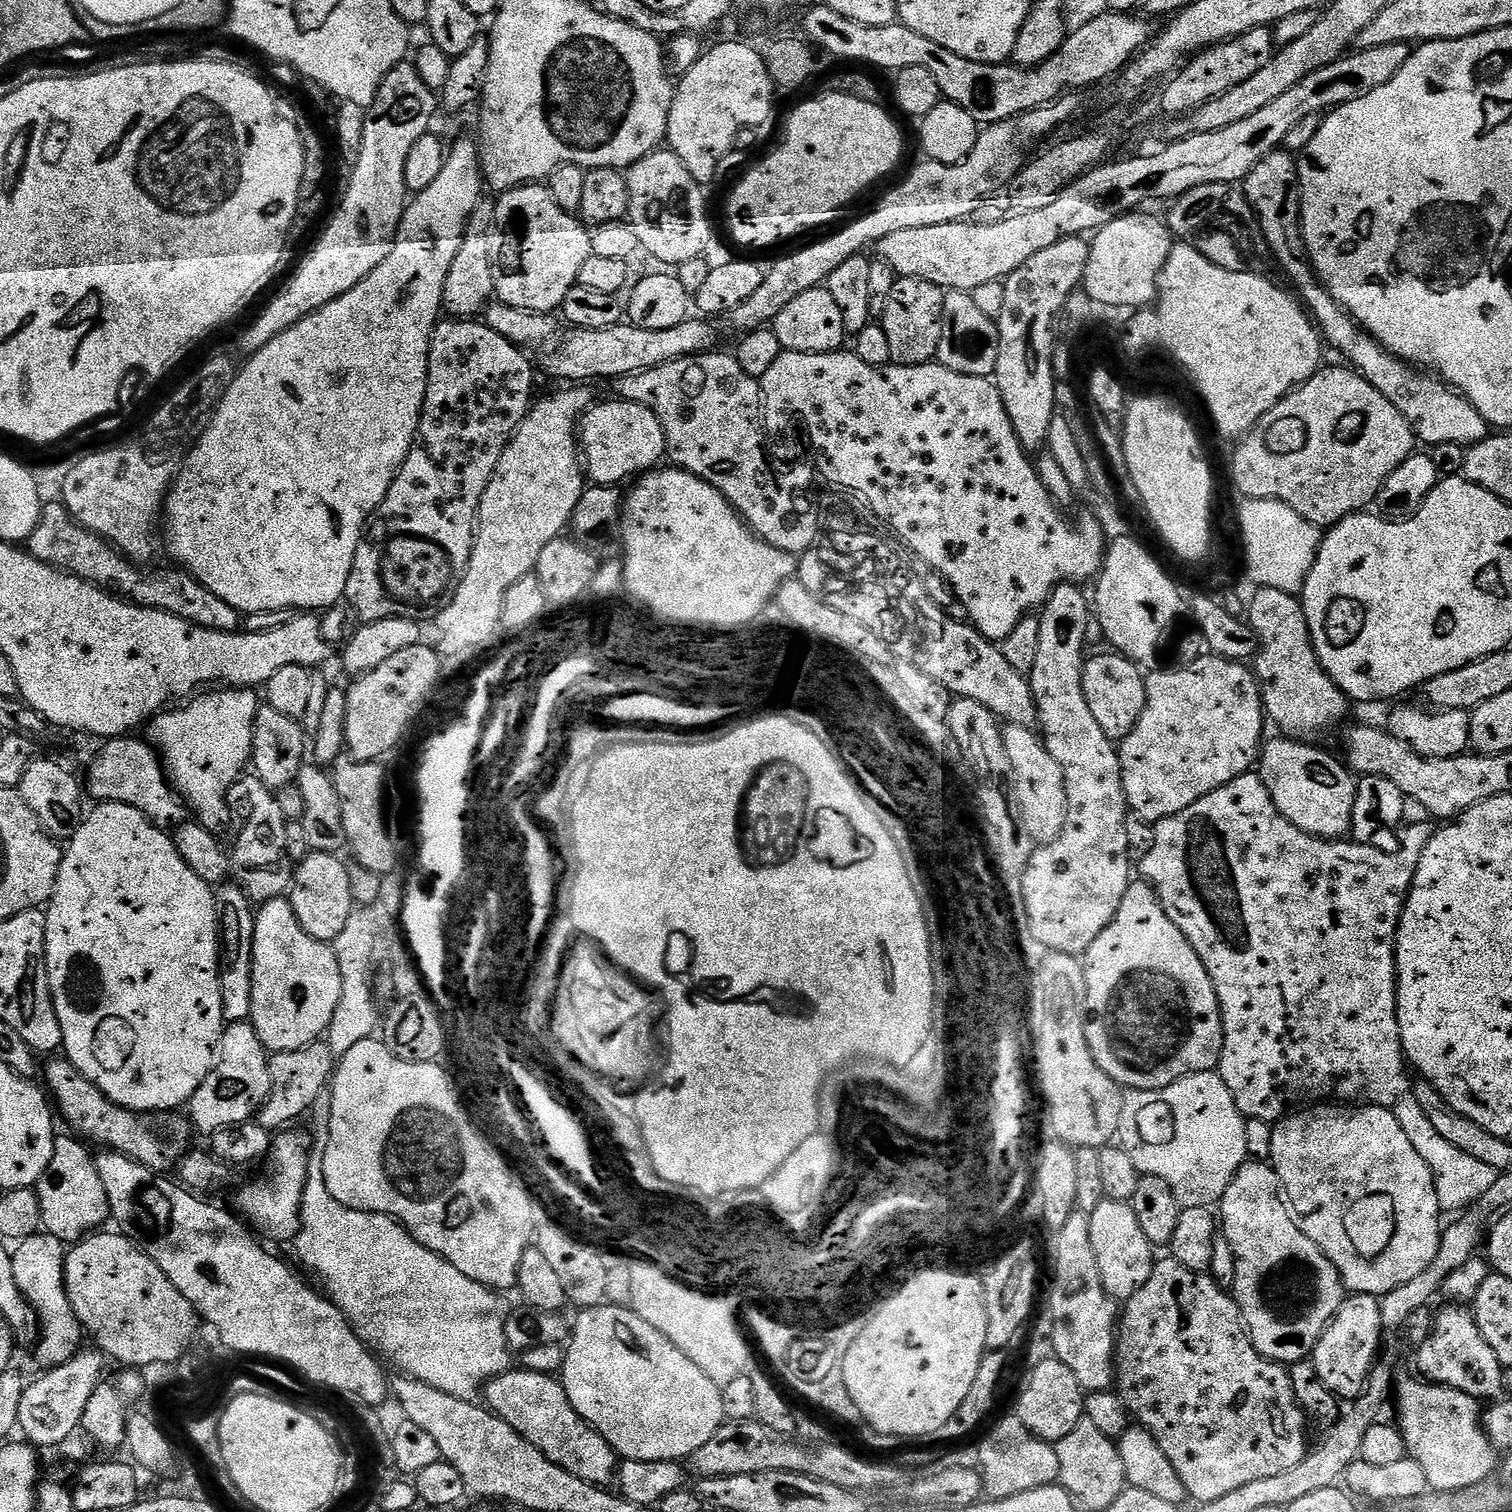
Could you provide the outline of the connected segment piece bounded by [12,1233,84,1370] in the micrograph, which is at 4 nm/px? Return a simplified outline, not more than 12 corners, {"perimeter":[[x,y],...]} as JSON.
{"perimeter":[[64,1241],[17,1243],[14,1278],[42,1334],[36,1360],[64,1365],[84,1331],[65,1292]]}

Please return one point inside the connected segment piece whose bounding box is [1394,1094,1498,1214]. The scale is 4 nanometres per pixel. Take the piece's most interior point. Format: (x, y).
(1460, 1181)

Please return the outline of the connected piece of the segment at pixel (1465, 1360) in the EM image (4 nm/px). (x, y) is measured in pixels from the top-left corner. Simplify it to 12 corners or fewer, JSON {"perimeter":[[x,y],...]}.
{"perimeter":[[1448,1306],[1416,1352],[1425,1381],[1477,1401],[1504,1370],[1473,1309]]}

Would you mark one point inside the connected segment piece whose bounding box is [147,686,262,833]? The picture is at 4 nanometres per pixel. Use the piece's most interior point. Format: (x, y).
(205, 746)

